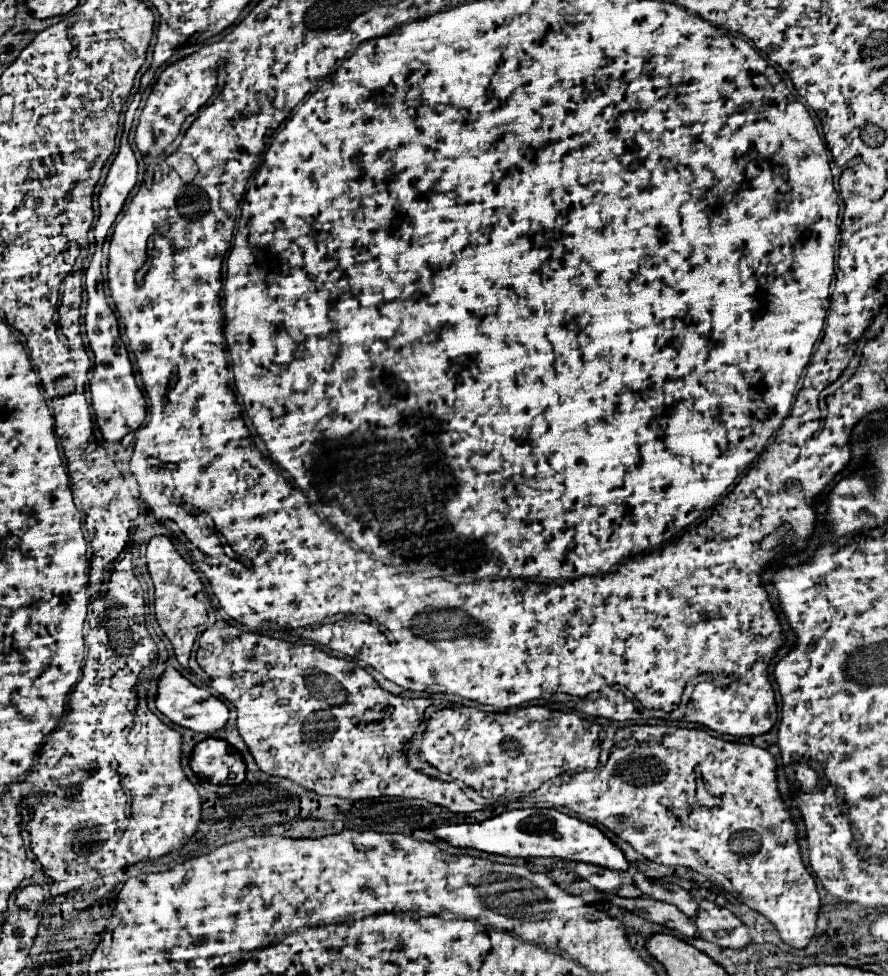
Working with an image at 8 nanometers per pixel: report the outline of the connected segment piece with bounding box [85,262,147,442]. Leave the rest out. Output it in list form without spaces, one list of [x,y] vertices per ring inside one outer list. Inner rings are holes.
[[[91,262],[91,266],[85,272],[85,284],[87,284],[87,314],[85,314],[85,330],[89,338],[89,346],[95,354],[95,370],[93,380],[89,384],[91,390],[91,404],[95,410],[95,422],[107,442],[121,440],[127,432],[133,432],[141,426],[145,420],[147,404],[141,394],[141,390],[135,384],[133,368],[127,356],[127,350],[119,338],[119,324],[113,314],[113,310],[107,304],[105,292],[103,292],[103,276],[101,276],[101,262]]]

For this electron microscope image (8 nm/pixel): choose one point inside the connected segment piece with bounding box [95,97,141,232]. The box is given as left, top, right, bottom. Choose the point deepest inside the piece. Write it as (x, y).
(122, 176)

